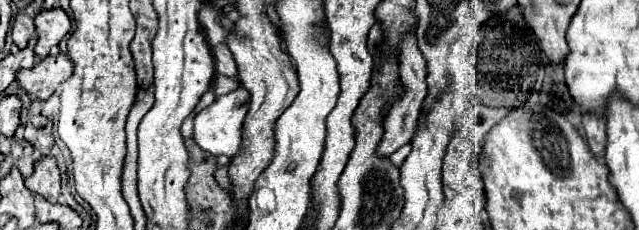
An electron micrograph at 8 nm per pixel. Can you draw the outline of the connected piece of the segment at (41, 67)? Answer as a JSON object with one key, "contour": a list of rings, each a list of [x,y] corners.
{"contour":[[[59,53],[41,59],[39,63],[35,63],[33,69],[17,71],[17,81],[33,99],[47,101],[57,91],[57,87],[65,79],[69,79],[71,73],[73,73],[73,65],[69,57]]]}

